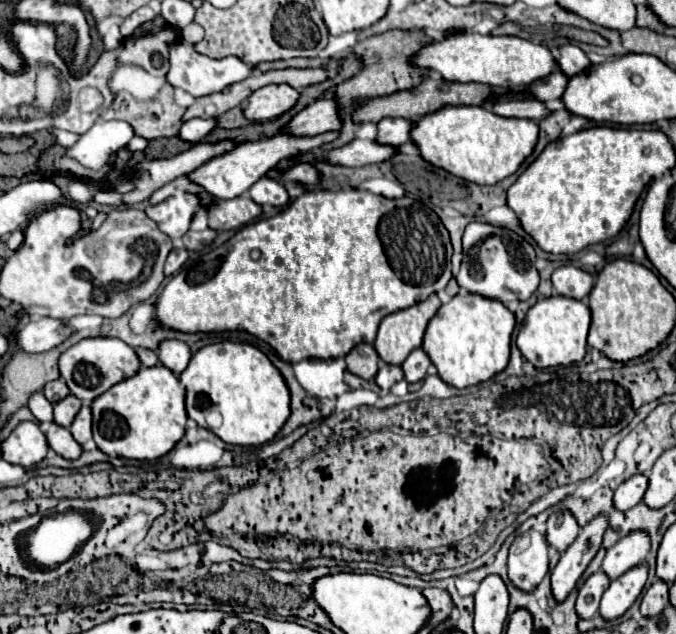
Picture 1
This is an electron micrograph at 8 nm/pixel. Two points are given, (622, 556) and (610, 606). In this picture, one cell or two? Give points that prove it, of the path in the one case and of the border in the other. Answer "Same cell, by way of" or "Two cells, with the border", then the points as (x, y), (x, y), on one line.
Two cells, with the border (610, 581), (620, 579), (620, 577), (624, 576), (625, 572), (628, 572), (629, 570), (631, 570), (631, 568), (636, 568), (637, 566), (644, 565)

